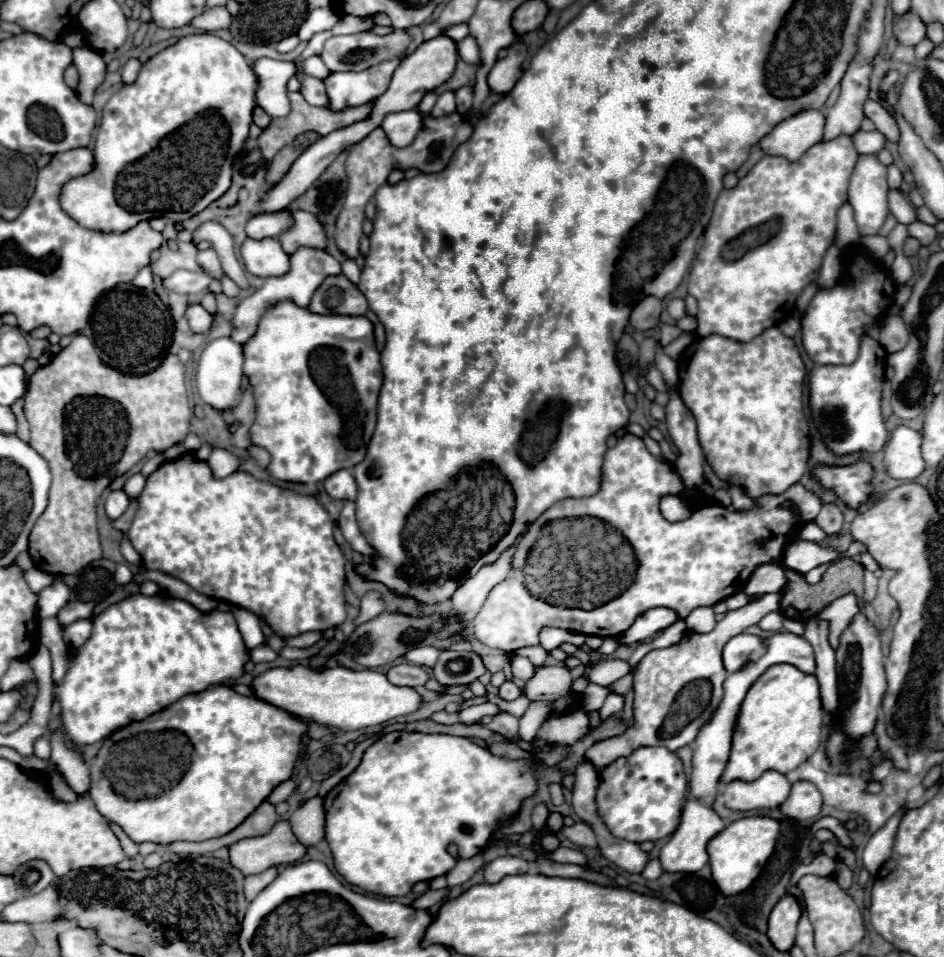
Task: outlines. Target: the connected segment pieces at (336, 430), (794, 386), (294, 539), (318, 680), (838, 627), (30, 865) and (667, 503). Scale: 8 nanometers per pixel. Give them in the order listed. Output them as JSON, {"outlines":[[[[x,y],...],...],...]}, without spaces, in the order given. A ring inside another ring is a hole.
{"outlines":[[[[282,300],[266,308],[254,336],[242,344],[242,350],[244,374],[256,400],[256,418],[250,426],[250,436],[252,444],[270,452],[266,472],[272,478],[314,484],[336,470],[352,468],[364,460],[376,426],[376,404],[382,386],[380,352],[374,344],[372,322],[366,316],[314,314],[292,300]]],[[[776,326],[764,330],[750,342],[736,342],[716,334],[696,338],[682,352],[678,370],[678,390],[684,398],[684,404],[696,418],[700,446],[708,464],[722,480],[742,486],[752,498],[758,498],[766,492],[780,494],[788,486],[800,482],[810,458],[810,438],[802,412],[802,382],[806,368],[792,338],[784,336]]],[[[188,454],[188,456],[178,458],[178,460],[164,462],[154,474],[150,474],[148,480],[146,480],[146,488],[142,490],[138,502],[140,502],[138,504],[138,512],[136,512],[134,522],[132,522],[132,526],[130,526],[130,530],[126,534],[128,534],[128,540],[134,546],[134,550],[140,554],[144,568],[160,570],[164,574],[170,574],[170,576],[190,584],[200,594],[206,594],[206,596],[216,598],[216,600],[226,600],[226,602],[230,602],[234,606],[240,606],[244,610],[254,612],[256,616],[264,616],[268,620],[268,624],[272,626],[272,630],[278,636],[282,636],[282,638],[300,636],[300,634],[310,632],[310,630],[322,632],[322,630],[334,628],[334,626],[344,622],[344,618],[346,618],[344,556],[342,556],[338,544],[334,542],[334,534],[332,534],[334,524],[330,522],[328,512],[318,504],[318,500],[314,496],[302,496],[302,494],[296,494],[292,490],[282,490],[282,488],[278,488],[278,486],[274,486],[270,482],[256,480],[248,472],[234,472],[234,474],[230,474],[224,480],[216,480],[216,478],[212,478],[208,462],[202,462],[202,460],[194,458],[192,454]]],[[[306,666],[272,668],[258,676],[252,684],[256,696],[286,710],[288,714],[316,722],[334,730],[360,730],[368,726],[380,726],[392,718],[416,712],[422,706],[422,696],[410,686],[394,686],[386,674],[374,670],[308,670]]],[[[846,594],[820,612],[820,618],[828,618],[828,622],[832,622],[832,634],[830,634],[832,648],[836,648],[840,644],[840,634],[852,624],[854,598],[856,598],[856,594]]],[[[28,860],[20,864],[14,872],[14,880],[20,896],[38,894],[52,882],[52,878],[54,878],[54,872],[44,860]]],[[[677,496],[662,497],[662,504],[660,504],[662,514],[674,522],[674,520],[684,520],[690,516],[690,509]]]]}

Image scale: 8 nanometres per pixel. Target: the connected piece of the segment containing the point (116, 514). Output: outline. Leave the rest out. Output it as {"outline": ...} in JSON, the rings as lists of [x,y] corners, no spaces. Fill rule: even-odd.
{"outline":[[[124,490],[110,492],[110,496],[106,498],[106,514],[108,514],[108,518],[110,520],[120,518],[126,512],[128,504],[130,504],[130,498],[128,498],[128,494]]]}

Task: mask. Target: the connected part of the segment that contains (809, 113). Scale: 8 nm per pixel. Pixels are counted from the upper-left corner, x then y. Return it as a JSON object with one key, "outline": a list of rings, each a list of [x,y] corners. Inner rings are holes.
{"outline":[[[804,110],[766,134],[760,140],[760,146],[770,156],[798,160],[810,146],[822,140],[824,124],[826,118],[822,110]]]}

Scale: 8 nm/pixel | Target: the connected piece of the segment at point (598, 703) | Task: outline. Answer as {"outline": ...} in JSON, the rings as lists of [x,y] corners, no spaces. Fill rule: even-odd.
{"outline":[[[588,684],[588,688],[582,694],[582,710],[592,712],[592,710],[600,710],[606,696],[612,692],[610,686],[598,686],[598,684]]]}

